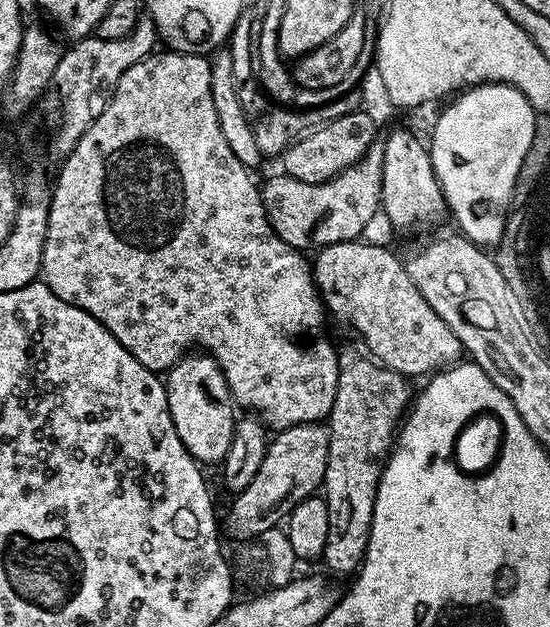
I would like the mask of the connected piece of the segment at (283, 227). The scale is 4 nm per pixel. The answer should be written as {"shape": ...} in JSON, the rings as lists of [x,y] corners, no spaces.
{"shape":[[[390,104],[382,115],[370,123],[369,136],[362,146],[362,158],[356,164],[344,168],[335,178],[326,182],[305,182],[278,172],[275,178],[261,183],[262,203],[272,228],[293,250],[313,251],[315,248],[352,242],[363,237],[374,217],[379,217],[384,180],[384,155],[394,138],[401,135],[414,122],[409,105]]]}

